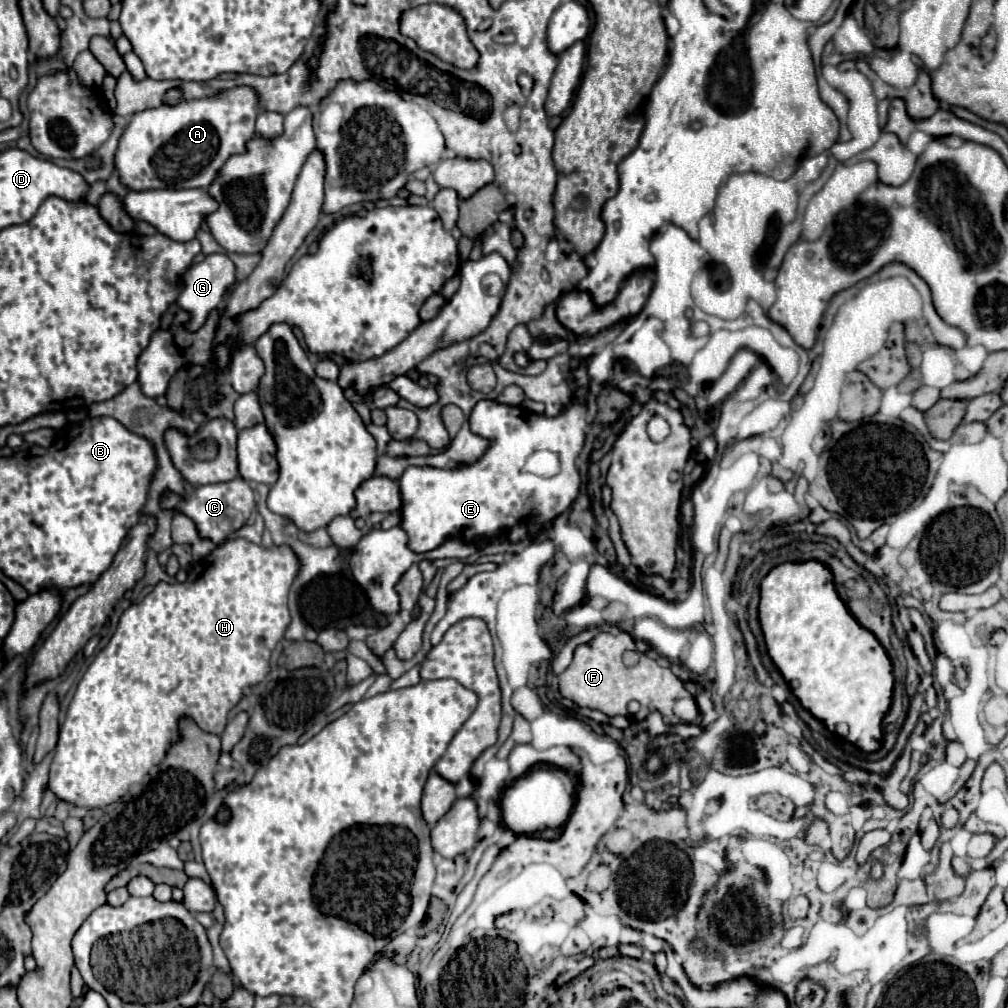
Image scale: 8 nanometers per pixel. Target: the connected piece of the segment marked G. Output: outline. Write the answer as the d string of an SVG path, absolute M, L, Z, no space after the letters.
M213 253L213 255L207 255L201 263L189 267L183 275L181 275L181 291L177 295L177 305L181 309L185 309L189 315L191 315L191 321L187 325L187 329L191 331L197 331L207 315L219 307L223 303L223 297L229 293L229 289L235 285L235 265L233 261L225 255L225 253Z

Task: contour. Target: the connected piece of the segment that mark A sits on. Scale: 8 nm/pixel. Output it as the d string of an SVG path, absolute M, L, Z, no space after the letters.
M235 87L213 99L185 99L175 107L163 103L157 109L135 113L115 153L115 169L121 185L131 191L209 187L215 171L231 155L243 151L247 139L255 135L257 113L257 95L249 87Z

